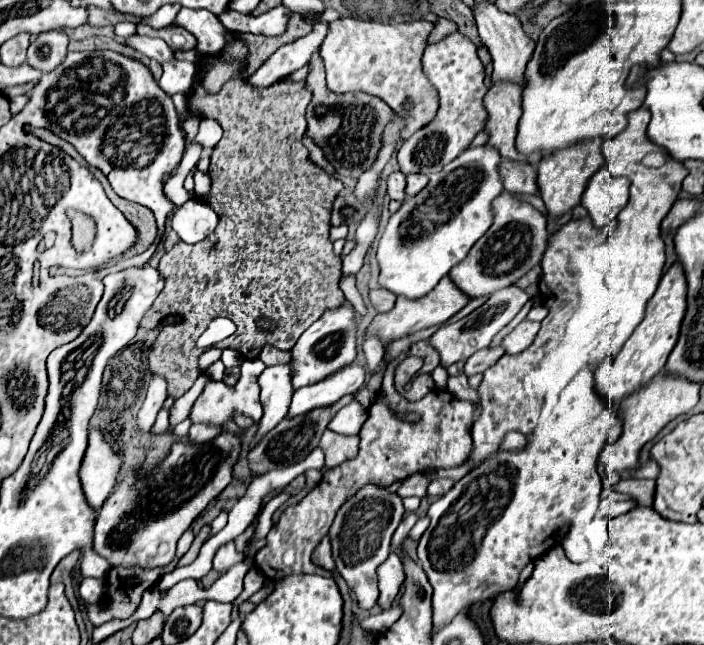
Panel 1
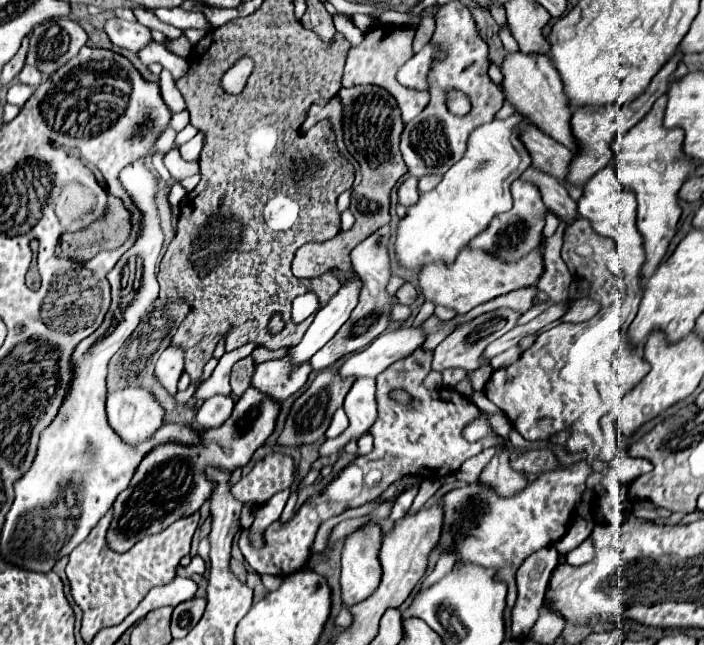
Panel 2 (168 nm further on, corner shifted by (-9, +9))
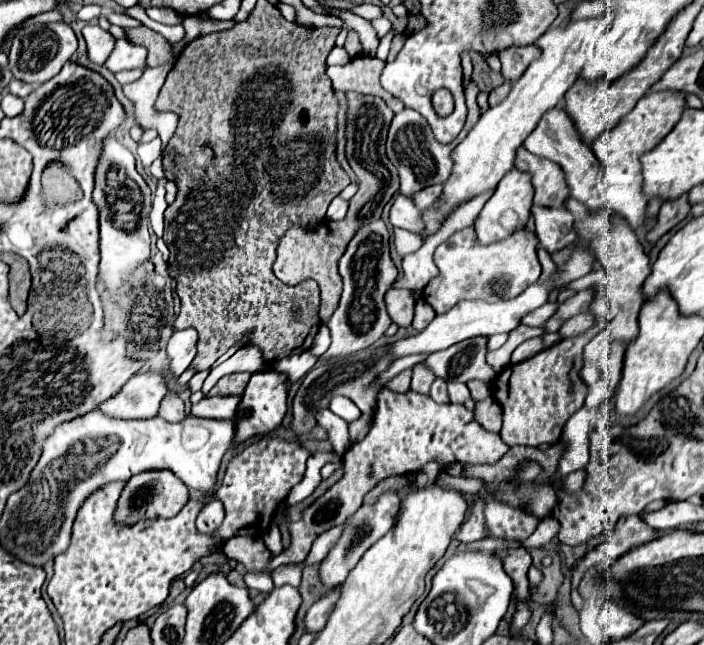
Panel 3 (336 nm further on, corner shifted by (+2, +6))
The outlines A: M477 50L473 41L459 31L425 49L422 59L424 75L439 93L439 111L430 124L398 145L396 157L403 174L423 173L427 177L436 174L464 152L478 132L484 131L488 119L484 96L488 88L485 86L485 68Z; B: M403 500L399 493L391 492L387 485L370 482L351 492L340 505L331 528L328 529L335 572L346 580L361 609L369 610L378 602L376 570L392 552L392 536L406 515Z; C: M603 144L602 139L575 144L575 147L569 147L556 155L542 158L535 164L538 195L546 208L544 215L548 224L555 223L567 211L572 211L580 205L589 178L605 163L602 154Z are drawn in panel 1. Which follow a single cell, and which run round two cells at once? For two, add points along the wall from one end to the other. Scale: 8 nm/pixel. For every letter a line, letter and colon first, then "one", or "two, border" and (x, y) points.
A: one
B: one
C: one

